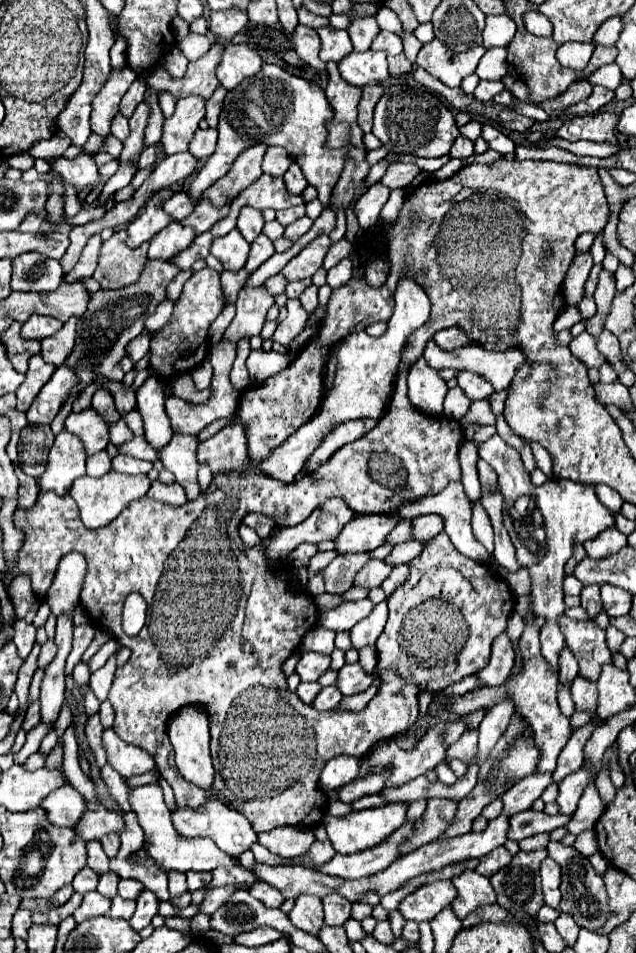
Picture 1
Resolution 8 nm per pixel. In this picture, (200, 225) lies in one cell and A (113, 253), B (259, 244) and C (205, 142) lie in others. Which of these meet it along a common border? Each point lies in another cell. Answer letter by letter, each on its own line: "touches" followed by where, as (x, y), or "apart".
A: apart
B: apart
C: apart

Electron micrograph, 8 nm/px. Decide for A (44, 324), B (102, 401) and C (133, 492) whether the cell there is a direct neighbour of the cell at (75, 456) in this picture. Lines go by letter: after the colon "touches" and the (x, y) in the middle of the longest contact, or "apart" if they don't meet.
A: apart
B: apart
C: touches (73, 482)

